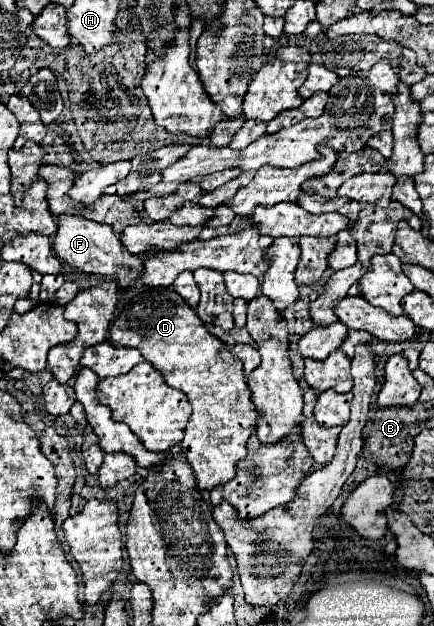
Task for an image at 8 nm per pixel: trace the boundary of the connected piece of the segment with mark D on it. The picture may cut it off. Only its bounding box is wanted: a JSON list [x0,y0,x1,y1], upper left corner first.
[109,287,257,489]

